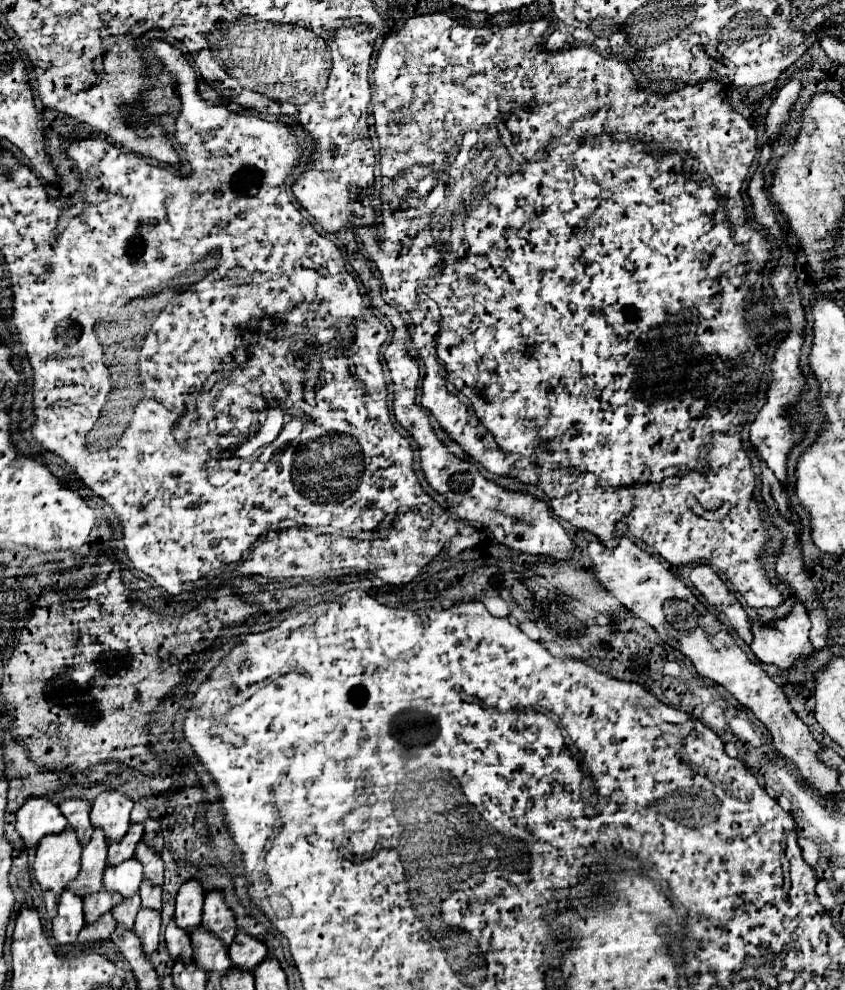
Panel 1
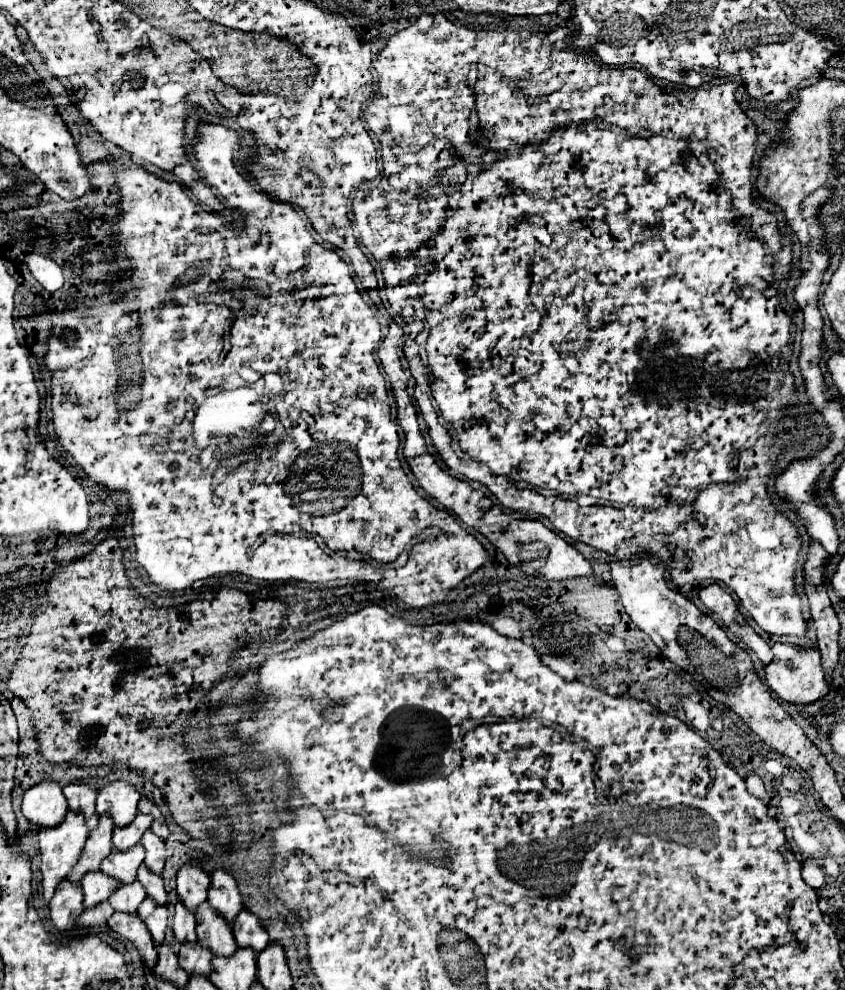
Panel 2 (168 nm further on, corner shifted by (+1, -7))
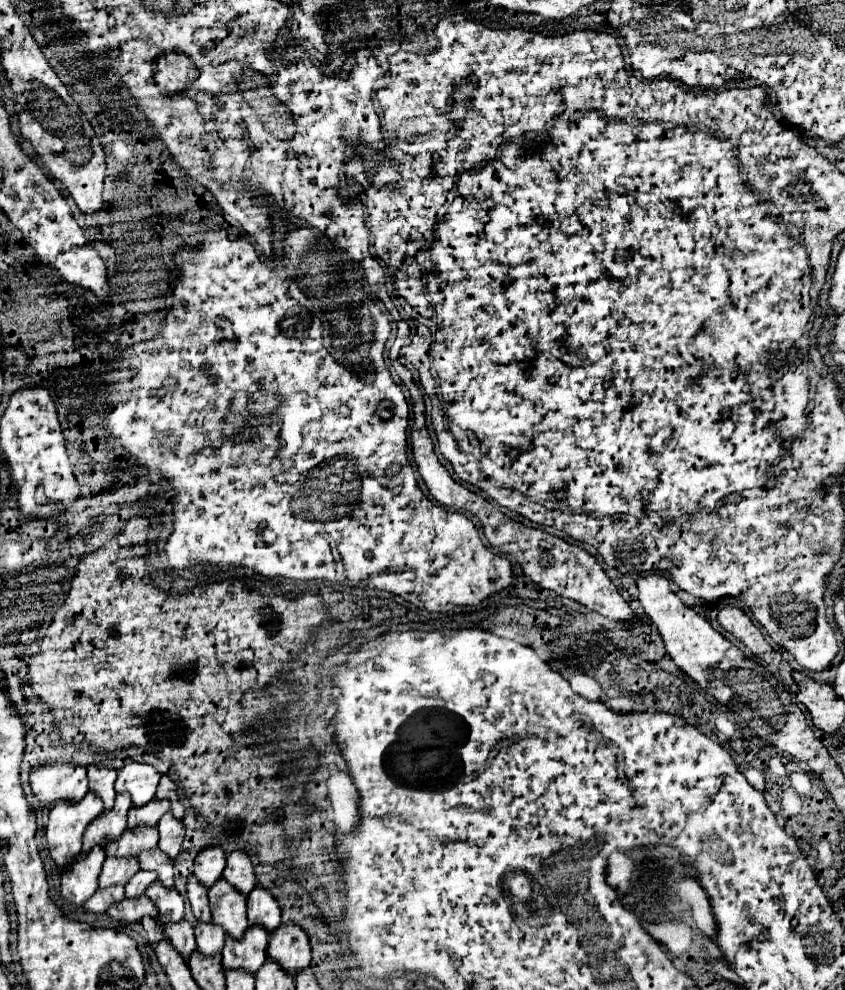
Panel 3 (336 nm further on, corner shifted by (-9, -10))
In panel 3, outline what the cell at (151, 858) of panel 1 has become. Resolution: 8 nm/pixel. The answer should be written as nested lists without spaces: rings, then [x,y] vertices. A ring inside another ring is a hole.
[[[170,812],[166,816],[162,816],[162,820],[158,822],[158,832],[160,832],[160,850],[168,854],[170,860],[176,860],[182,840],[184,840],[184,826],[182,822],[178,822]]]

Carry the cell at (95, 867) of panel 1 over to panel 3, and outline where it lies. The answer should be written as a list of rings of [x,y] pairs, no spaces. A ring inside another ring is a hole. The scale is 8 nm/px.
[[[118,794],[114,808],[104,810],[102,816],[98,816],[98,820],[94,820],[94,824],[90,824],[90,828],[86,830],[82,852],[90,854],[94,846],[106,846],[106,842],[118,840],[118,836],[122,836],[122,832],[126,830],[126,814],[130,806],[130,796]]]

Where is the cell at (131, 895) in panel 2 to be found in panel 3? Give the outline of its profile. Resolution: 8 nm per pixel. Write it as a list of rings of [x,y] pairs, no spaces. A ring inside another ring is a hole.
[[[140,870],[136,876],[130,878],[130,882],[126,884],[126,898],[138,898],[146,892],[146,888],[156,882],[156,874],[154,872],[146,872]]]

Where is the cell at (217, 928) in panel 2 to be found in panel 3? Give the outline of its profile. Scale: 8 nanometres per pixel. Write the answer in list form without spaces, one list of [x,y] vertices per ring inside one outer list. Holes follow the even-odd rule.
[[[226,880],[214,884],[214,888],[208,890],[208,898],[210,898],[212,922],[220,926],[226,932],[226,936],[240,940],[248,930],[246,898],[232,886],[228,886]]]

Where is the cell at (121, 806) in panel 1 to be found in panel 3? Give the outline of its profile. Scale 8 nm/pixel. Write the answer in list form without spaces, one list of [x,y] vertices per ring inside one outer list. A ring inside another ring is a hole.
[[[132,762],[132,764],[126,764],[118,772],[116,792],[118,794],[128,792],[132,796],[132,804],[136,808],[142,808],[154,798],[160,778],[162,778],[162,774],[156,768],[152,768],[148,764]]]

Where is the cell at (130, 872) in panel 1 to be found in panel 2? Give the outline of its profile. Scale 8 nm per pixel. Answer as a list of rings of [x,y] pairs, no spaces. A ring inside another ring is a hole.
[[[136,843],[132,849],[124,853],[116,853],[116,849],[112,849],[112,853],[102,861],[100,871],[120,879],[120,883],[132,883],[136,879],[136,871],[142,865],[142,861],[144,861],[144,847]]]

